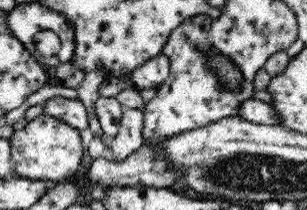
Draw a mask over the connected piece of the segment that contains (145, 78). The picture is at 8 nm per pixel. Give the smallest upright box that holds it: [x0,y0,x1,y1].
[131,53,170,89]

